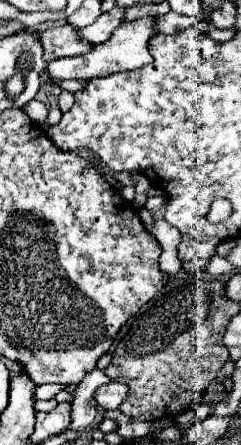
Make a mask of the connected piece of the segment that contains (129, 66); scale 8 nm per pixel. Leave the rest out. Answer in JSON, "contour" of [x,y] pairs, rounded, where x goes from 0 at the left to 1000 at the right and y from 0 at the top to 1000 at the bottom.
{"contour":[[[593,40],[560,49],[510,49],[452,90],[427,99],[378,108],[361,121],[336,126],[295,126],[295,130],[237,130],[195,144],[195,166],[203,184],[253,184],[253,180],[386,180],[386,175],[427,175],[469,162],[519,162],[519,157],[560,157],[585,153],[593,144],[618,144],[627,130],[602,130],[610,121],[610,90],[651,76],[635,67],[643,40]]]}

